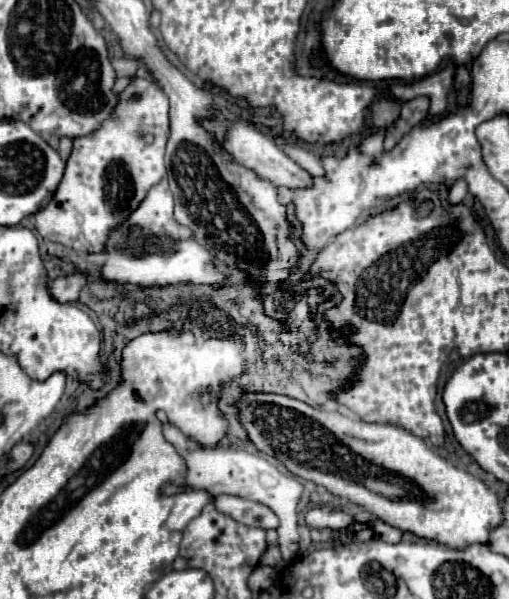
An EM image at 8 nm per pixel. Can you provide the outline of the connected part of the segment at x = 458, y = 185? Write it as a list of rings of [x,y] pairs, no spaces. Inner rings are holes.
[[[456,181],[452,187],[450,187],[450,193],[448,193],[448,203],[450,205],[458,205],[466,195],[466,185],[464,181]]]

